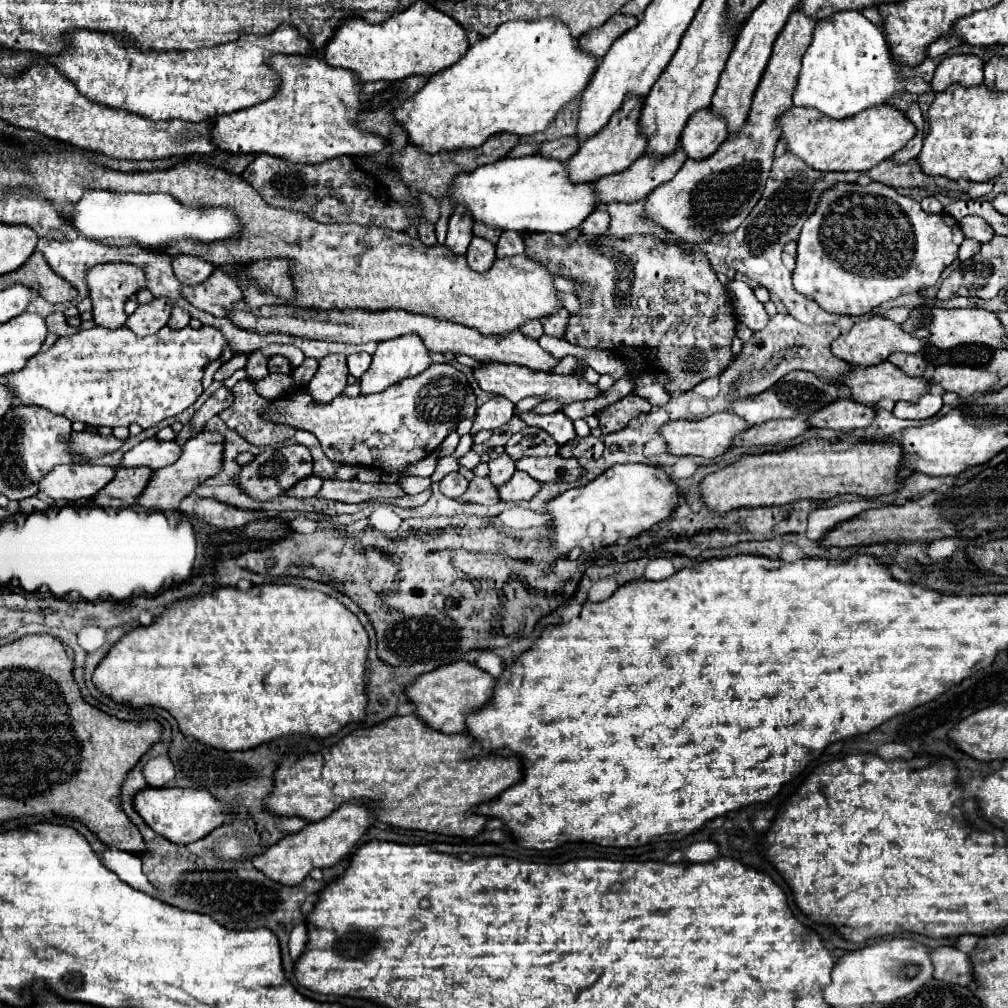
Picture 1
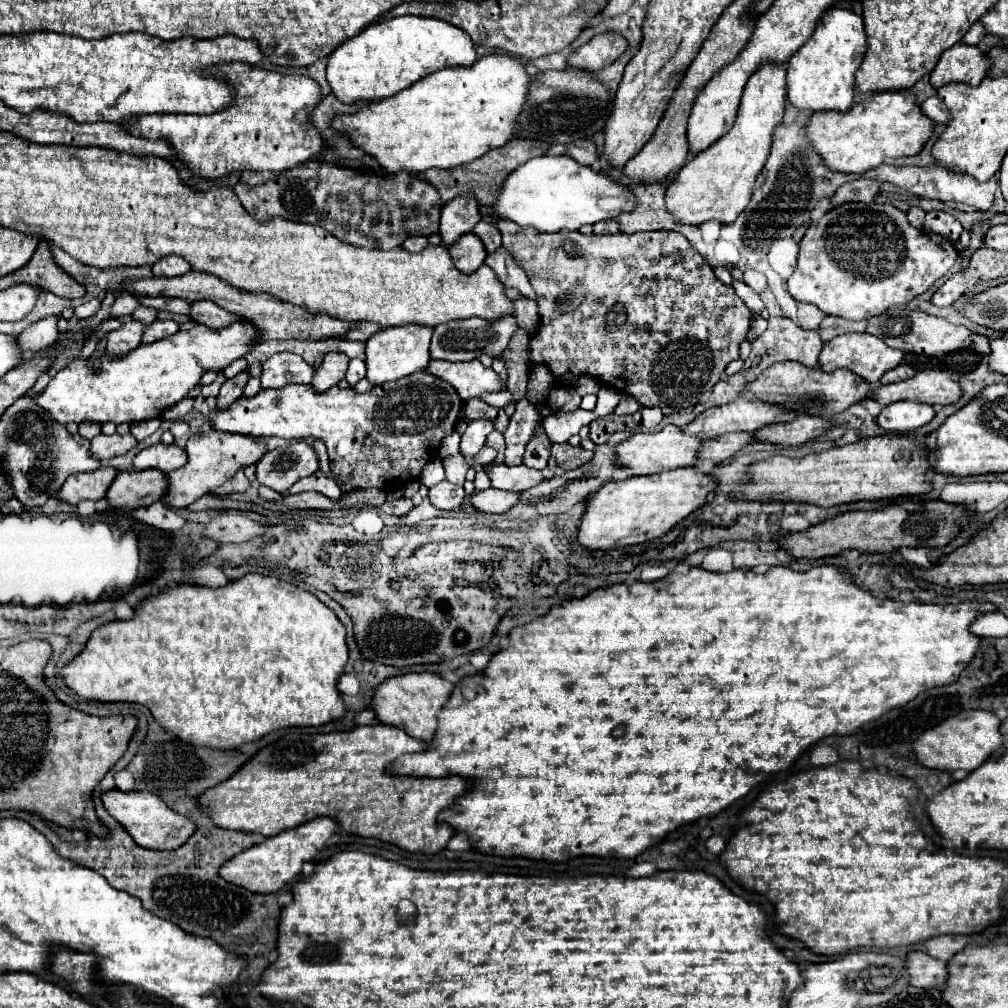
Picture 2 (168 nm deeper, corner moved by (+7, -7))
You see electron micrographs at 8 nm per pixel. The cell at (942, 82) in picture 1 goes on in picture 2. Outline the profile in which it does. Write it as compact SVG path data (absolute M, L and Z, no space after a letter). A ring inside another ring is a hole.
M958 43L940 55L936 69L930 73L930 83L938 89L946 83L958 81L978 85L990 69L990 57L978 45Z

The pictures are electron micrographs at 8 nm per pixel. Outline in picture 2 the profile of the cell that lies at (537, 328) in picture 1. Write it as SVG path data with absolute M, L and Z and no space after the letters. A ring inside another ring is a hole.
M512 315L498 319L498 323L486 323L484 319L478 317L470 317L458 323L442 323L438 327L434 327L434 335L432 335L432 345L430 345L430 357L432 359L444 359L444 361L474 361L480 355L488 355L492 359L500 357L506 343L510 341L512 333L518 329L516 319Z

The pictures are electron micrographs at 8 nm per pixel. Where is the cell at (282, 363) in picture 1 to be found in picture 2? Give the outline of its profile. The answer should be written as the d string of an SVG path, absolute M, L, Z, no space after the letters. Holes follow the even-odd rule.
M276 353L262 369L262 389L280 389L288 383L312 383L314 375L314 367L296 353Z

